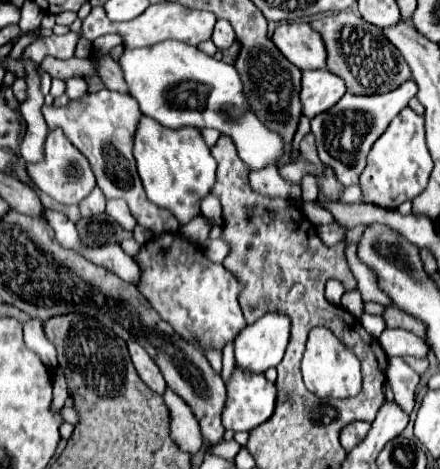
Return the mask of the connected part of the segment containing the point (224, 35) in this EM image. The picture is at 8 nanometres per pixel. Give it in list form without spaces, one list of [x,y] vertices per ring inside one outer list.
[[[218,19],[218,21],[216,21],[212,41],[214,41],[214,45],[216,45],[218,49],[228,49],[228,47],[236,41],[234,29],[232,29],[232,25],[230,25],[226,19]]]

